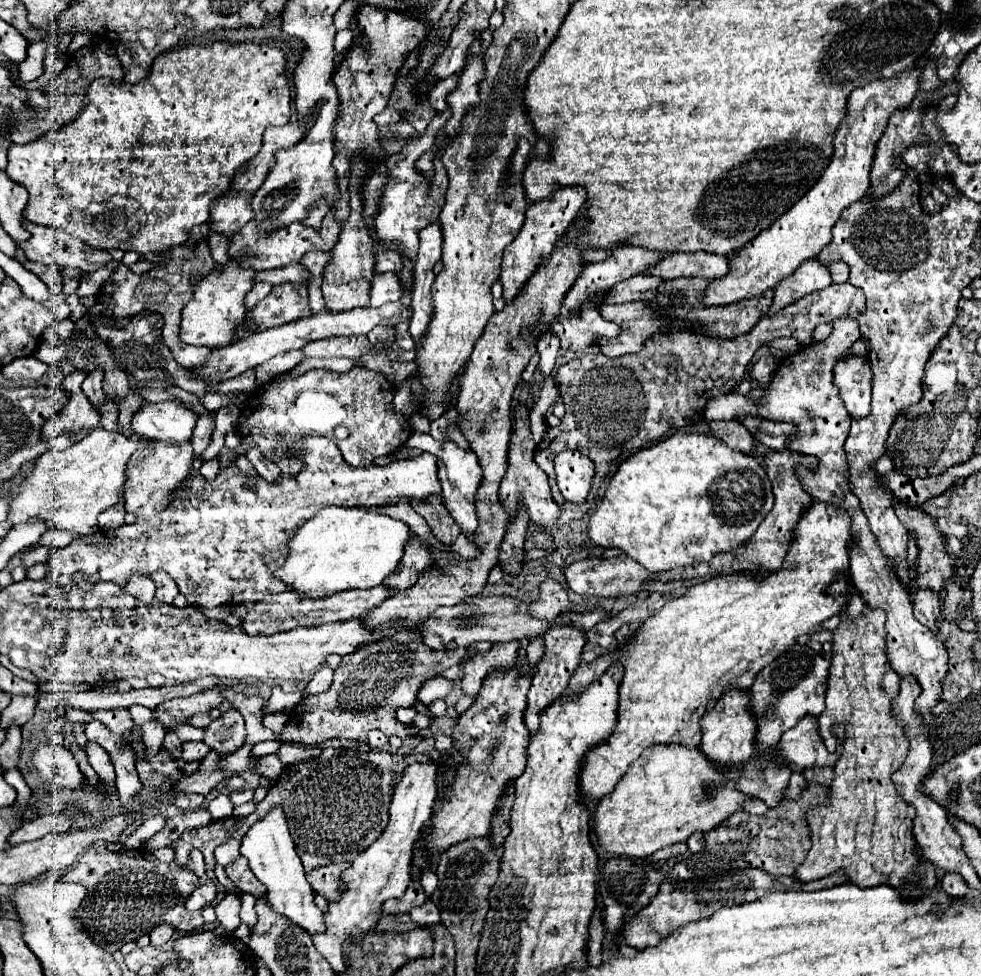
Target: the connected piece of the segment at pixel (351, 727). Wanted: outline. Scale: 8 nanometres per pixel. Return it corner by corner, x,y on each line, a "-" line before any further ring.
399,630
399,634
389,640
391,642
371,642
371,646
343,656
329,690
317,696
305,696
289,716
279,740
303,746
319,746
331,738
365,742
371,730
399,738
413,736
413,730
395,718
395,710
399,706
413,706
423,682
437,676
441,672
439,666
449,668
457,664
457,654
433,652
429,646
423,646
415,634
407,634
407,630

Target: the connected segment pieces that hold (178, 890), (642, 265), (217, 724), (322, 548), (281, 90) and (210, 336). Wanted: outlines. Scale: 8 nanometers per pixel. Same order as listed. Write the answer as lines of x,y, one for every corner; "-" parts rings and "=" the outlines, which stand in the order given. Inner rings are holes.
95,844
61,880
79,882
87,888
87,898
83,898
77,918
89,938
107,952
117,950
121,944
135,942
159,924
169,924
183,932
193,932
203,926
201,910
189,912
185,908
187,894
193,892
193,886
199,886
199,876
195,872
181,872
177,864
161,864
145,848
111,852
105,846
=
625,246
625,248
619,248
615,250
615,254
603,262
595,262
595,264
587,264
581,272
581,276
577,278
575,286
571,288
571,292
565,296
565,302
561,306
561,314
559,318
565,318
567,314
571,314
587,296
593,296
595,292
601,292
601,290
609,290
611,286
619,284
619,282
625,282
627,278
635,276
635,274
641,274
645,270
649,270
651,266
655,266
659,260
663,260
665,256
669,256
667,252
653,252
653,250
647,250
643,246
=
229,708
205,728
203,742
221,754
231,754
245,740
245,722
239,710
=
331,506
327,510
317,512
297,530
295,538
289,542
289,558
285,566
275,572
275,576
281,578
285,584
293,586
295,590
307,594
309,598
325,598
349,588
373,588
383,584
385,578
399,570
399,562
405,554
409,534
411,528
405,522
381,514
377,506
=
215,42
211,46
185,46
177,50
163,52
161,56
155,58
151,66
151,74
141,80
139,84
127,84
127,82
111,82
107,78
97,78
91,82
89,92
85,96
85,104
81,112
77,114
75,120
67,122
63,128
53,130
49,134
43,134
39,140
29,142
29,144
13,144
9,148
9,164
5,168
7,174
15,182
27,188
29,192
29,202
25,208
25,218
41,224
41,226
53,226
61,228
71,236
81,238
89,246
97,246
103,250
119,248
119,250
133,250
141,256
149,252
169,252
173,246
179,246
187,240
191,228
203,224
209,220
209,210
211,202
215,198
221,198
227,194
227,190
233,184
235,172
243,168
251,158
255,158
261,150
263,144
263,132
267,126
285,126
291,118
291,90
285,78
285,54
277,46
267,46
267,44
255,44
255,42
243,42
243,44
227,44
227,42
-
123,198
133,198
139,204
139,210
145,210
145,220
143,222
129,222
129,204
125,206
=
227,262
223,268
215,268
209,276
205,276
201,280
201,286
195,290
193,300
183,308
181,316
181,340
193,346
227,346
231,342
233,330
241,324
243,316
245,316
245,296
247,292
253,288
255,284
255,270
247,270
245,266
239,266
239,262

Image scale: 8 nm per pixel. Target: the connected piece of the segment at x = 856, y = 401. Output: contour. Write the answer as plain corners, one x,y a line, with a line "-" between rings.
847,354
835,362
833,382
851,418
865,418
871,410
871,366
867,358

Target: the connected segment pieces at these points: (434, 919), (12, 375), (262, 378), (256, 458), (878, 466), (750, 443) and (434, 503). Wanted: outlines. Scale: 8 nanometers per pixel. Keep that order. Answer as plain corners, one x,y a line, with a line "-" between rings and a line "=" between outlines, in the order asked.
425,902
423,906
411,910
411,918
417,922
417,924
437,924
439,922
439,910
433,902
=
27,356
27,358
19,358
19,360
3,366
1,374
13,382
19,382
19,380
41,382
41,378
47,374
47,370
49,370
49,366
45,362
37,360
35,356
=
290,350
281,353
279,356
275,356
275,358
267,360
267,362
263,362
261,366
255,368
257,380
259,380
259,382
267,382
267,380
271,380
271,378
277,376
277,374
285,374
285,372
289,372
291,368
295,368
303,358
305,358
305,356
303,356
301,350
=
257,446
251,448
251,452
247,452
245,456
247,456
247,460
253,464
253,468
259,472
259,476
263,476
265,480
275,482
275,480
281,478
281,472
279,472
277,464
273,464
269,458
265,458
=
885,454
885,456
881,456
881,460
877,460
875,462
875,470
879,472
879,474
889,474
889,472
895,472
895,462
893,462
893,456
891,454
=
731,420
731,422
711,422
709,426
711,426
713,434
719,440
723,440
727,446
731,446
733,450
749,454
755,448
753,434
747,432
747,428
741,422
737,422
737,420
=
431,496
425,502
411,502
411,506
427,520
427,524
431,526
431,532
435,534
435,538
439,542
443,542
445,546
453,544
455,538
461,534
457,522
445,510
441,496

